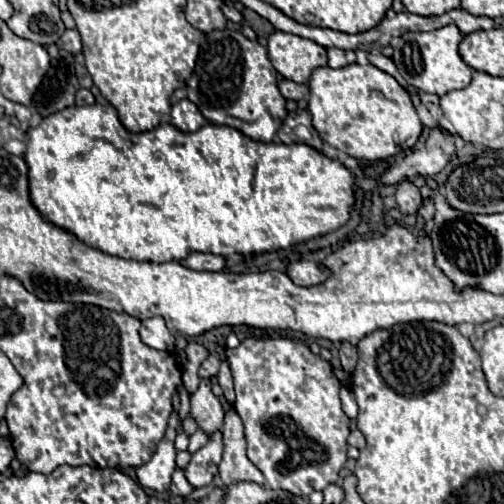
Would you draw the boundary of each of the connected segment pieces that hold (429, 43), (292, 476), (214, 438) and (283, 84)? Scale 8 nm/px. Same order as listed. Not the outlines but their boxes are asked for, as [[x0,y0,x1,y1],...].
[[391,24,471,96],[225,338,349,496],[185,430,223,488],[279,78,309,100]]

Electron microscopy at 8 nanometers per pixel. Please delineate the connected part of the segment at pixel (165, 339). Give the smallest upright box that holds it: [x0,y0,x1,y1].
[141,316,175,352]

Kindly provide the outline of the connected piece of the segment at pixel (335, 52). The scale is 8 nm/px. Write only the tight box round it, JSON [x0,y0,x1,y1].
[327,48,355,68]

